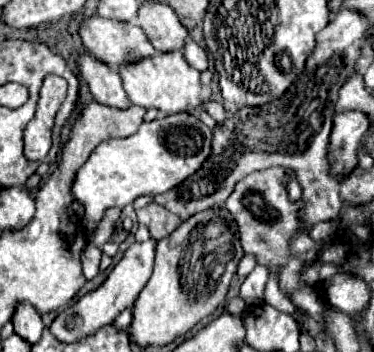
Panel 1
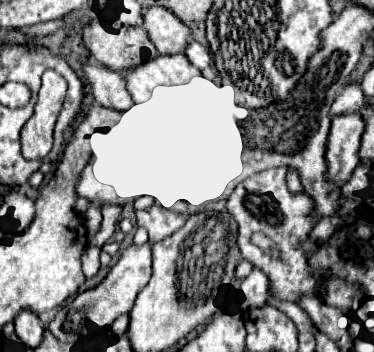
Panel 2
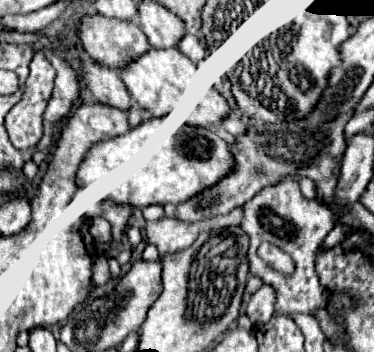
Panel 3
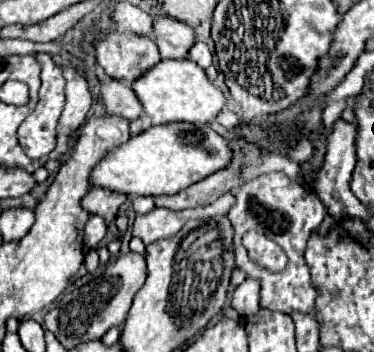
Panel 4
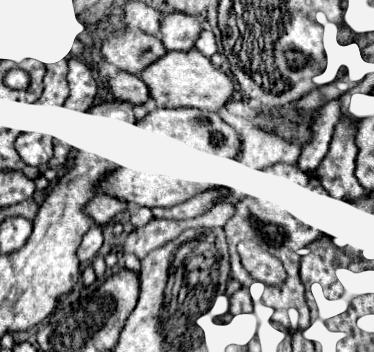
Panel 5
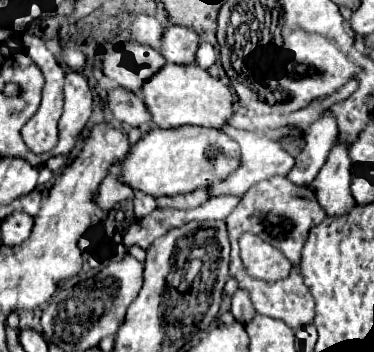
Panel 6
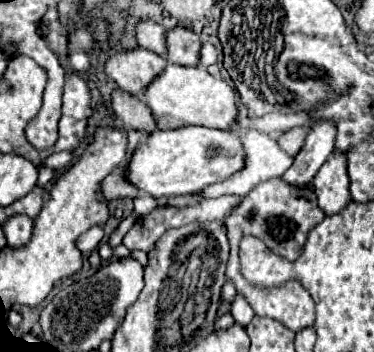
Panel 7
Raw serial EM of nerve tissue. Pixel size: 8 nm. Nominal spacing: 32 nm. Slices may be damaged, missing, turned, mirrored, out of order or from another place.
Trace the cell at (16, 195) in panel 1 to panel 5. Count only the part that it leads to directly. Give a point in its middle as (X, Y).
(12, 234)

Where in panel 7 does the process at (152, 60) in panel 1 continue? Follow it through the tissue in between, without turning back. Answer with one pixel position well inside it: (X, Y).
(180, 96)

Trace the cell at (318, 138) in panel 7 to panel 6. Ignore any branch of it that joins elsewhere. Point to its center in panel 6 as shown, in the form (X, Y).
(319, 138)

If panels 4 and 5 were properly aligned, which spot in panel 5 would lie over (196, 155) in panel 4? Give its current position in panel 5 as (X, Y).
(201, 139)

